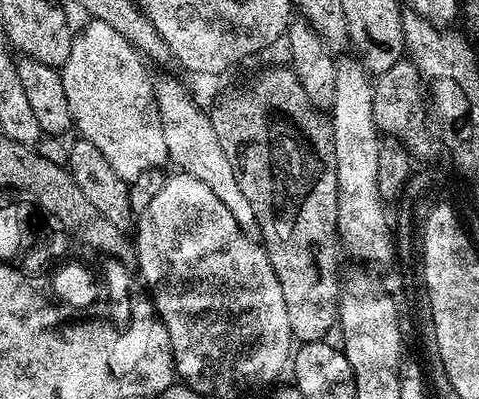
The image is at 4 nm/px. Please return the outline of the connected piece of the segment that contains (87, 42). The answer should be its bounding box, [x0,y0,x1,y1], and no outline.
[60,18,169,181]

